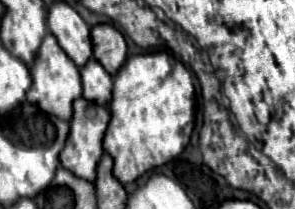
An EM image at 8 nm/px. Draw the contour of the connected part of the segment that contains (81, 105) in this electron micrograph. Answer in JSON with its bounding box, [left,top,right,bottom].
[61,98,109,182]

